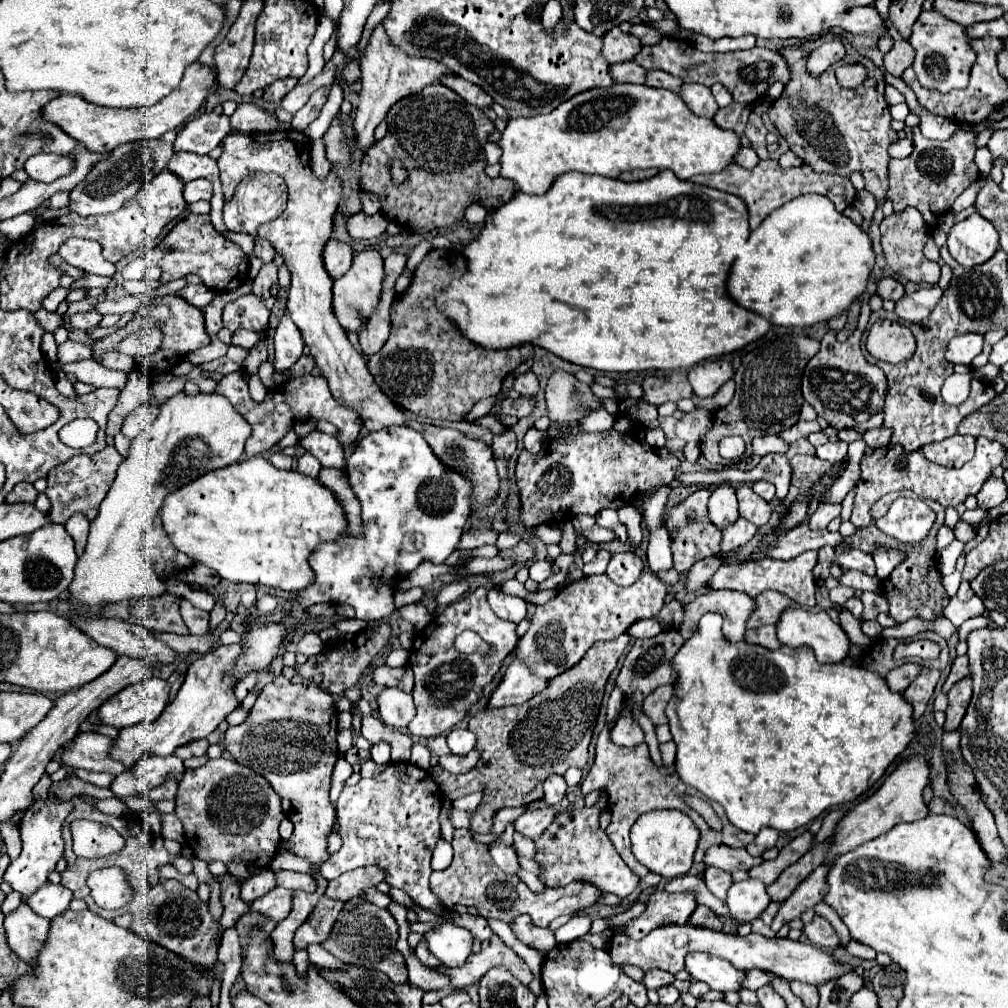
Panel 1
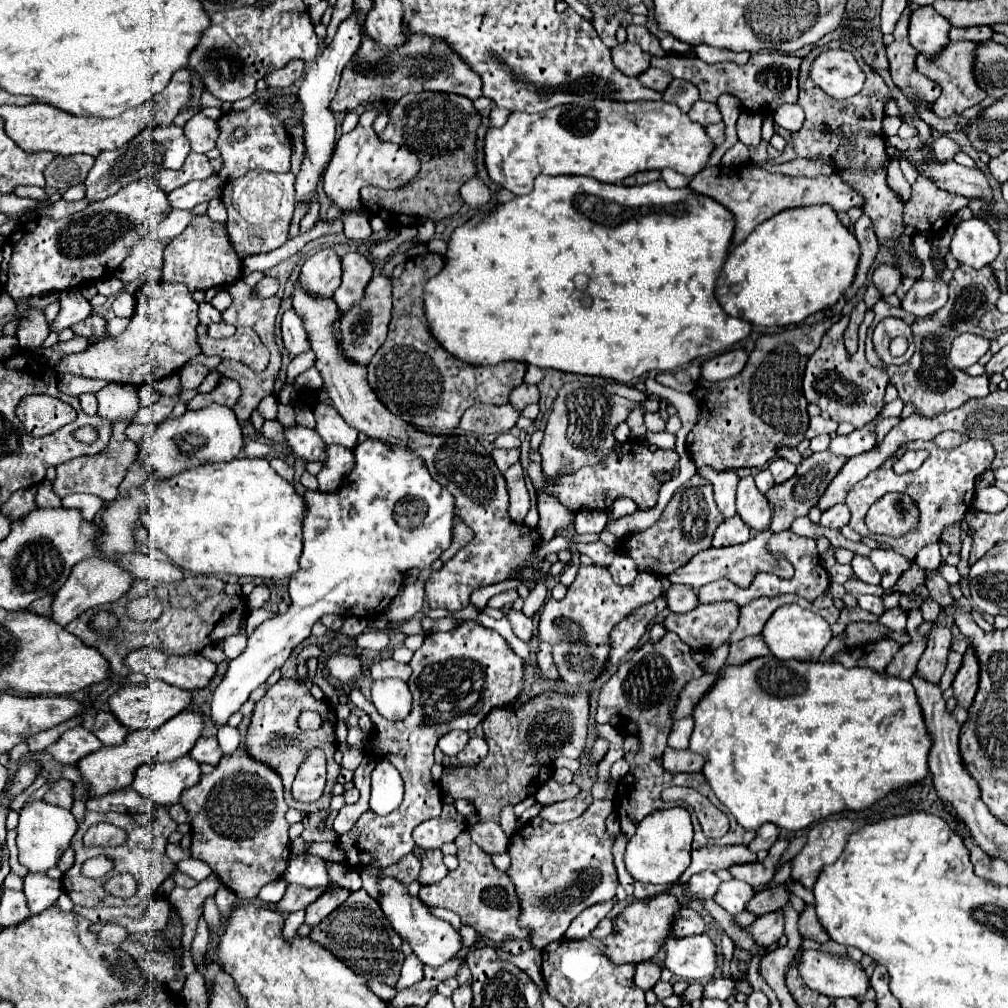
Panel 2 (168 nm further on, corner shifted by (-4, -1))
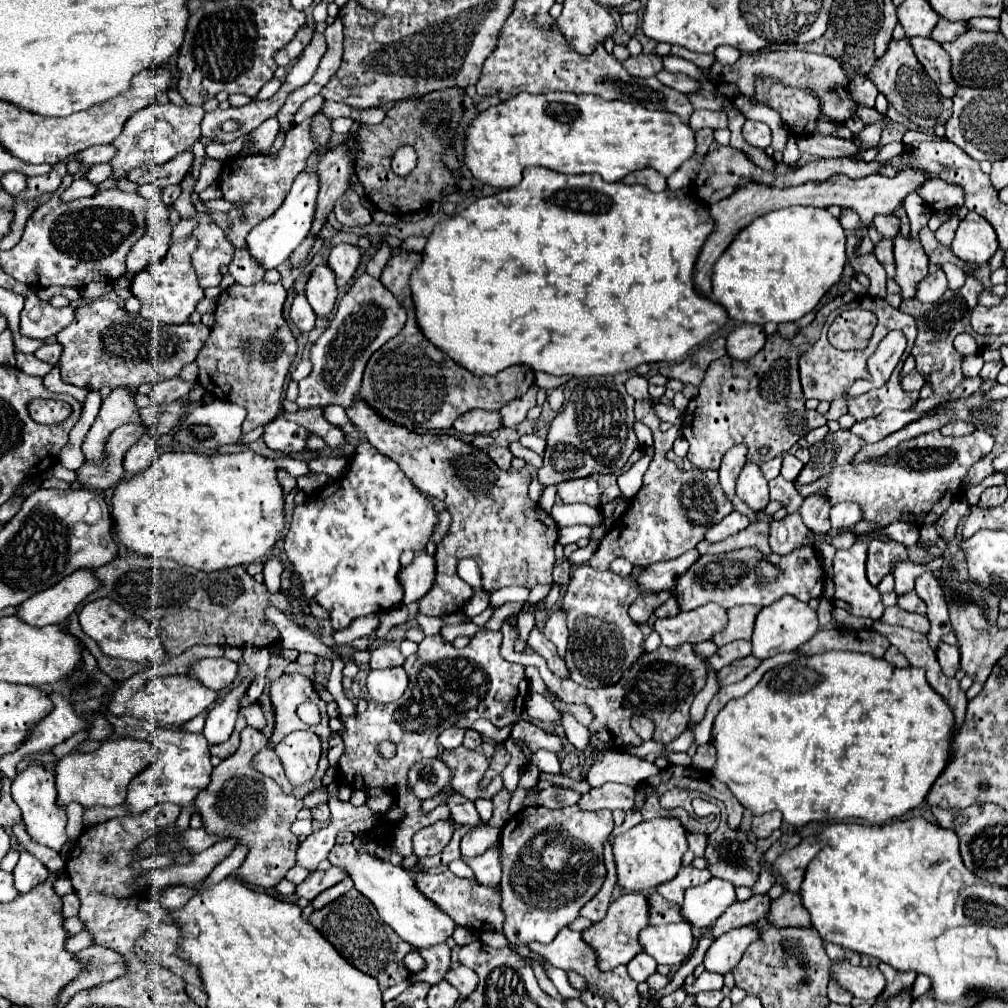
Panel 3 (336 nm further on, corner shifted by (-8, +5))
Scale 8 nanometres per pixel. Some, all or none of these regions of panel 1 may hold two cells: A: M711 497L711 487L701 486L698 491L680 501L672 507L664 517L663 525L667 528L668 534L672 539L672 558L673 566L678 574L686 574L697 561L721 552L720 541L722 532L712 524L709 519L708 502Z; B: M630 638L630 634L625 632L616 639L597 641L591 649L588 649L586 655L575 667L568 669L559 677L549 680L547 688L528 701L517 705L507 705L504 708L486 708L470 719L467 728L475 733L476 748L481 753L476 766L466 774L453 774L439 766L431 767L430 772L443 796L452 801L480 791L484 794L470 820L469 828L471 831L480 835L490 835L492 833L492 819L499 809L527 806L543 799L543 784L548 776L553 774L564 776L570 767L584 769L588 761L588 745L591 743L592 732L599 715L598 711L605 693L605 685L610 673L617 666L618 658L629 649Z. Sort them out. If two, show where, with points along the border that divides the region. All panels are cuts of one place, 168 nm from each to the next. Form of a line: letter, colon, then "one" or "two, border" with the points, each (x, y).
A: one
B: one

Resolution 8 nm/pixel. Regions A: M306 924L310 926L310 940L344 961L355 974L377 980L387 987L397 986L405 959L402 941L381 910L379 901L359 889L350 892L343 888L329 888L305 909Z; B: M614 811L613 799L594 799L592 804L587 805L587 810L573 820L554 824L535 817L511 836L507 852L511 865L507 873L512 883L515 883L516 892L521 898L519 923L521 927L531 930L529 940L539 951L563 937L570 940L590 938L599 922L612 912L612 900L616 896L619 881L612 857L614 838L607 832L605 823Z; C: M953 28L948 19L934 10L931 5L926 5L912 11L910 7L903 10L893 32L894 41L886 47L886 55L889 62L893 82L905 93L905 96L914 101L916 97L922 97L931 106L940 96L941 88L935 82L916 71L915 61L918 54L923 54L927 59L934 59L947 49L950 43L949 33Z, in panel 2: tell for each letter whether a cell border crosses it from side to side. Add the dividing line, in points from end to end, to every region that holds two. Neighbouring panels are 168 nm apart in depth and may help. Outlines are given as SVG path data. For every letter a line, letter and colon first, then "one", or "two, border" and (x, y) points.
A: two, border (351, 892), (341, 904), (312, 928)
B: two, border (611, 901), (600, 901), (586, 907), (566, 928), (565, 936)
C: two, border (913, 11), (909, 18), (907, 35), (909, 43), (919, 53)

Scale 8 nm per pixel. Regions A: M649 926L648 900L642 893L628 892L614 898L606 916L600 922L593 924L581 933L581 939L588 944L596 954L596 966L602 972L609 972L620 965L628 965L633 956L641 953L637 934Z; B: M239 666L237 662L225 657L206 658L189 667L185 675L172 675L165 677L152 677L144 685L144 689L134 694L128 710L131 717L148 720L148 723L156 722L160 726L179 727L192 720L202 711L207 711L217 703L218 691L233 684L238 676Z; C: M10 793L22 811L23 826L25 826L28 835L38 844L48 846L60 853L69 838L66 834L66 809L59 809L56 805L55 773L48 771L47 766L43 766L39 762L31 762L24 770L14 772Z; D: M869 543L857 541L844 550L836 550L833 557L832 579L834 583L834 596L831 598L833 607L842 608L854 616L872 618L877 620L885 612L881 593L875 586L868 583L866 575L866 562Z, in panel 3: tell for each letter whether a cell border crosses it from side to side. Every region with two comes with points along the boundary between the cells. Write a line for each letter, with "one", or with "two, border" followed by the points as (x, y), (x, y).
A: one
B: two, border (186, 674), (195, 677), (201, 683), (217, 691)
C: one
D: one

